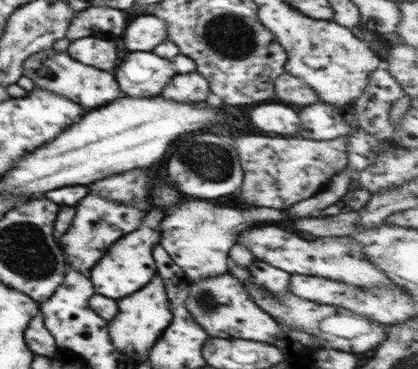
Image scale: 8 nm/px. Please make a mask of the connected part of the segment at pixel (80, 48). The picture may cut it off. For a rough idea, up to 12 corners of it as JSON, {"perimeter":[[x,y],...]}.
{"perimeter":[[96,37],[76,39],[68,53],[80,63],[114,69],[114,43]]}

